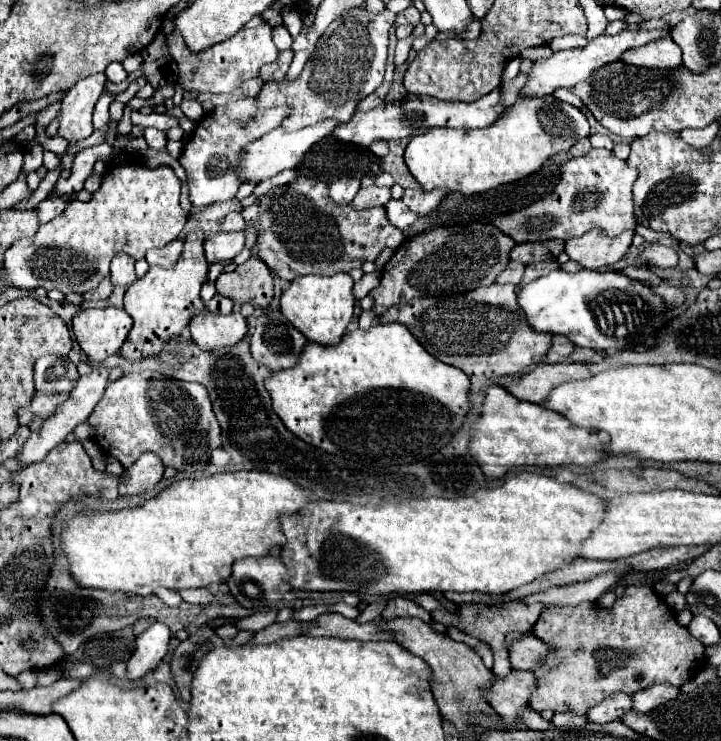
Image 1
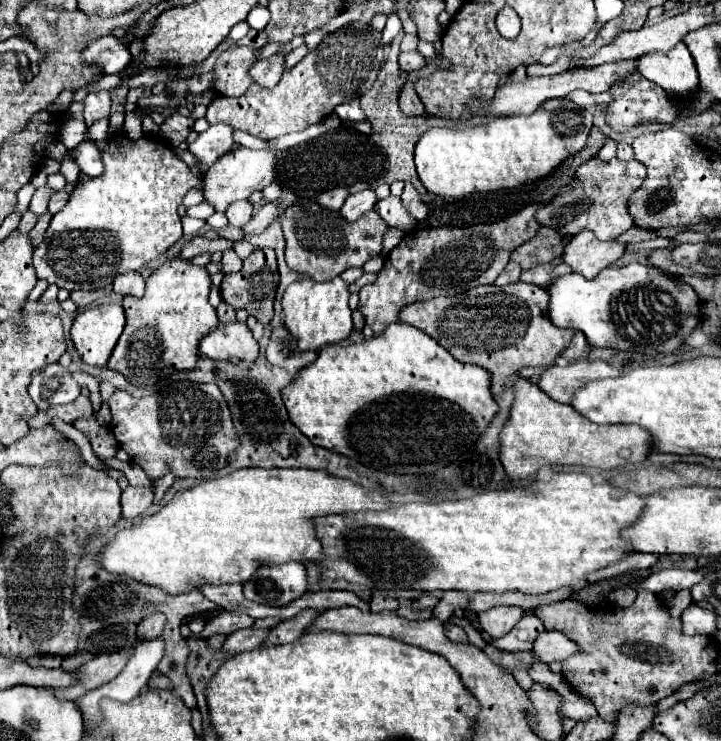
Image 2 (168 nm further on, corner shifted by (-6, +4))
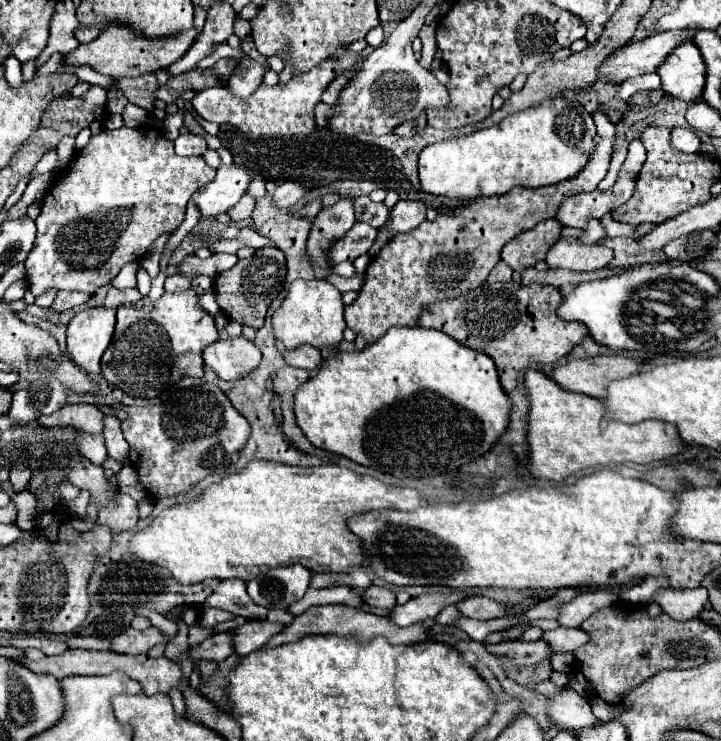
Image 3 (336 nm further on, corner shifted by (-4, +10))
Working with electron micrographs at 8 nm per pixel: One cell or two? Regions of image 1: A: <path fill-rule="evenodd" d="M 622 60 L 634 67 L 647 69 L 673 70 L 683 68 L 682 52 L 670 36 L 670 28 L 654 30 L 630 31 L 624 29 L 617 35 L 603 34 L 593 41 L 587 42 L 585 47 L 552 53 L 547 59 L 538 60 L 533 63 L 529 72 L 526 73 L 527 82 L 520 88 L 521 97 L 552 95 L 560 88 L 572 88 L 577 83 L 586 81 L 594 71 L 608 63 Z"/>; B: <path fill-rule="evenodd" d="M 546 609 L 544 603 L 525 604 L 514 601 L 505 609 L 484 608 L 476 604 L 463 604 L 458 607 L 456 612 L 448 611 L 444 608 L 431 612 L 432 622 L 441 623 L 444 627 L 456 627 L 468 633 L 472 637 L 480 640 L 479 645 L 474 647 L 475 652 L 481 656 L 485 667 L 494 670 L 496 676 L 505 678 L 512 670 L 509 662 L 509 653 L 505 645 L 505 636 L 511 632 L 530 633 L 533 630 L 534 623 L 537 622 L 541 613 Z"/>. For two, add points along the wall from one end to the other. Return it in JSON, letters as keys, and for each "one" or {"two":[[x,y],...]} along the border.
{"A":{"two":[[670,36],[656,38],[640,46],[629,48],[620,57],[621,59]]},"B":{"two":[[480,642],[484,642],[490,648],[493,655],[493,668]]}}

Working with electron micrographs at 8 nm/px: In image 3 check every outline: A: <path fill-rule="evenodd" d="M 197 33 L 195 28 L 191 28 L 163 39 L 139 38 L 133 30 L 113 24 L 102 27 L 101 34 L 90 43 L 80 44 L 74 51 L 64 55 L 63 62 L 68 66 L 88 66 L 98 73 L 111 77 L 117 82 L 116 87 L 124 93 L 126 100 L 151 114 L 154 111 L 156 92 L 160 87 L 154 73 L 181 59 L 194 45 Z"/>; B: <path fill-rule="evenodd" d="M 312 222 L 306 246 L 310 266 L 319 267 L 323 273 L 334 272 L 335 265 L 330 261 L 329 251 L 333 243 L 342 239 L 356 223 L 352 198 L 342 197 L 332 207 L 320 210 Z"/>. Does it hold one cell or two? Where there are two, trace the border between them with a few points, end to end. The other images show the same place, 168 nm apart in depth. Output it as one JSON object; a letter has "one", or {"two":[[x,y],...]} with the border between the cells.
{"A":{"two":[[153,73],[146,72],[133,77],[121,76],[115,80]]},"B":"one"}

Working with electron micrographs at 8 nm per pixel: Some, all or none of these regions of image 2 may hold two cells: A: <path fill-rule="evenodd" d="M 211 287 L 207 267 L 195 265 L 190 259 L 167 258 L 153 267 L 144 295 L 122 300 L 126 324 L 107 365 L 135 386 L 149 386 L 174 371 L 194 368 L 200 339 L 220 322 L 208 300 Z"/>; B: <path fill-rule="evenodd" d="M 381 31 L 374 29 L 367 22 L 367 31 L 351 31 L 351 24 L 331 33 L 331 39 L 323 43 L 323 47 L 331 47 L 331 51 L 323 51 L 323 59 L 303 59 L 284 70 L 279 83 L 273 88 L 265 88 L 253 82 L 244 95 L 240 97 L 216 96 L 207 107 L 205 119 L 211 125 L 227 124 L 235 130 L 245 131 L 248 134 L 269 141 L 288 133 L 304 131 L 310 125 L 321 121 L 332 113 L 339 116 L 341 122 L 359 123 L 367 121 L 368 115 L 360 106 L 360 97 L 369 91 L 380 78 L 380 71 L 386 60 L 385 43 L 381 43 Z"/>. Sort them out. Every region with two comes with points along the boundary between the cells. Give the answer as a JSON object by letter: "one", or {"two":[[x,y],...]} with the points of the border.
{"A":"one","B":{"two":[[359,100],[355,98],[349,102],[342,102],[333,110],[334,112]]}}

